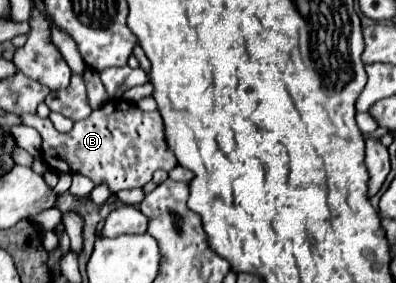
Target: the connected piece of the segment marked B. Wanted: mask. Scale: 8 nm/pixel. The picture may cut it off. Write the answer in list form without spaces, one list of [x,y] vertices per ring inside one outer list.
[[[126,99],[106,101],[100,109],[92,111],[90,117],[86,117],[82,121],[76,121],[72,131],[68,131],[68,133],[58,133],[50,119],[40,119],[38,115],[22,115],[22,121],[24,121],[24,125],[40,131],[40,135],[44,139],[42,141],[42,159],[54,171],[58,171],[58,173],[82,173],[82,175],[90,177],[94,183],[104,181],[104,183],[108,183],[112,193],[116,193],[120,189],[144,187],[152,179],[152,173],[156,169],[172,171],[178,165],[174,155],[170,155],[170,151],[166,151],[160,113],[158,111],[142,111],[136,103],[130,103]]]

